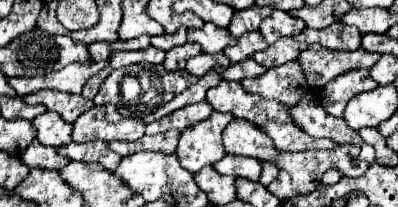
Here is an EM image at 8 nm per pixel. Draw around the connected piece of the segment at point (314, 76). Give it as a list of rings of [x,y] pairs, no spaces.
[[[311,46],[299,54],[301,70],[309,82],[311,88],[319,90],[323,88],[331,78],[357,70],[357,68],[371,68],[379,60],[379,54],[353,50],[353,52],[341,52],[341,50],[327,50],[323,46]]]

